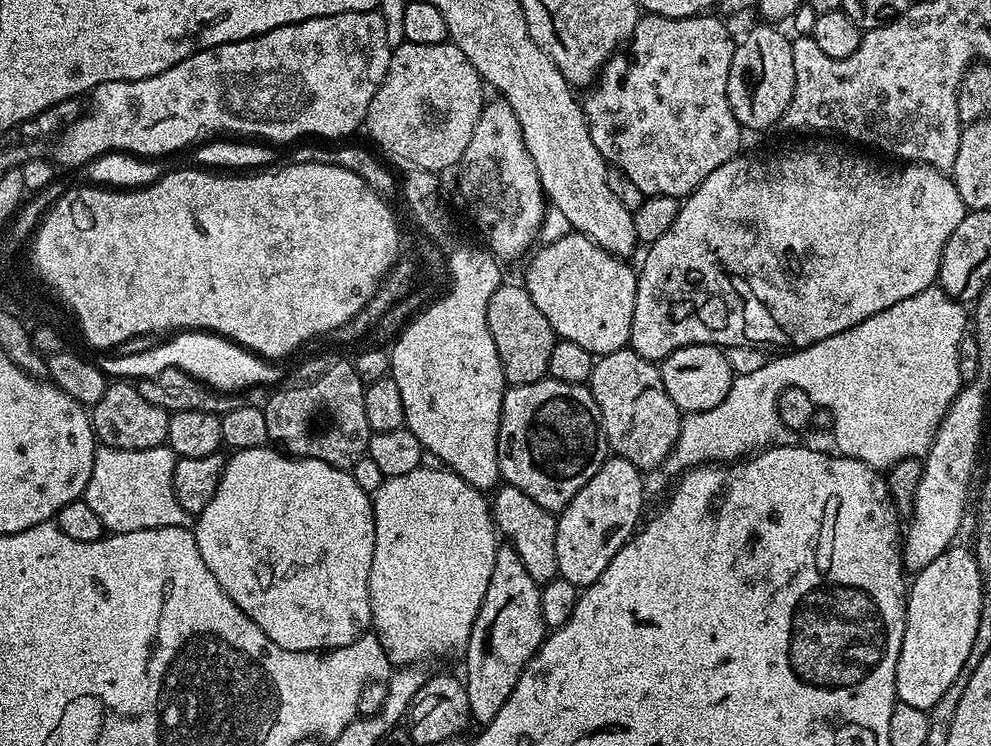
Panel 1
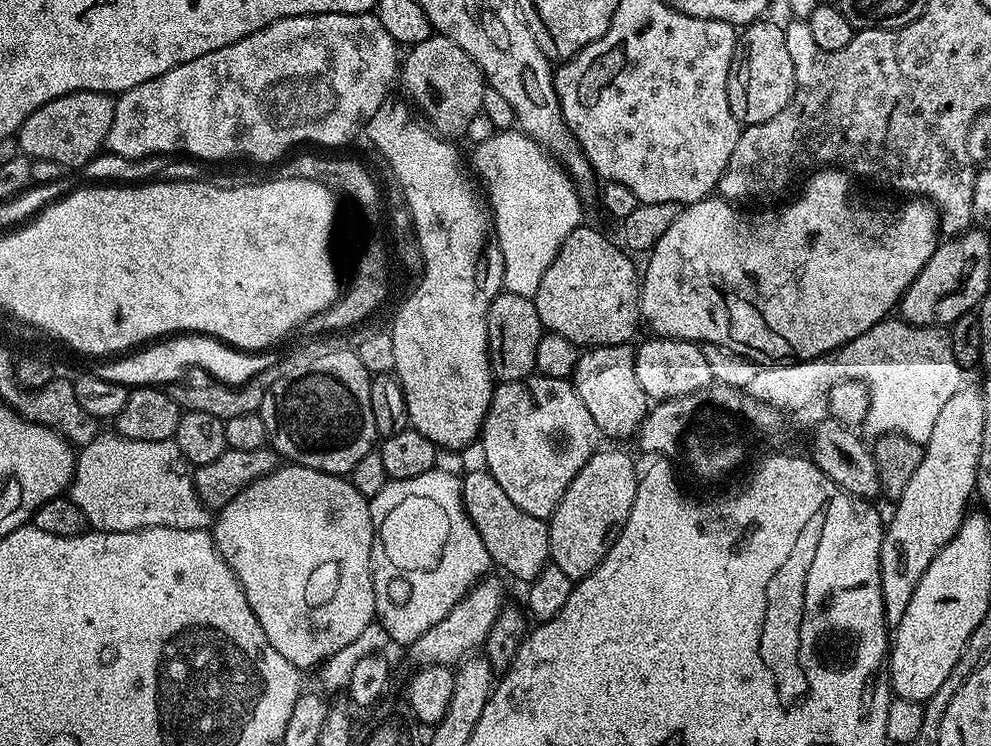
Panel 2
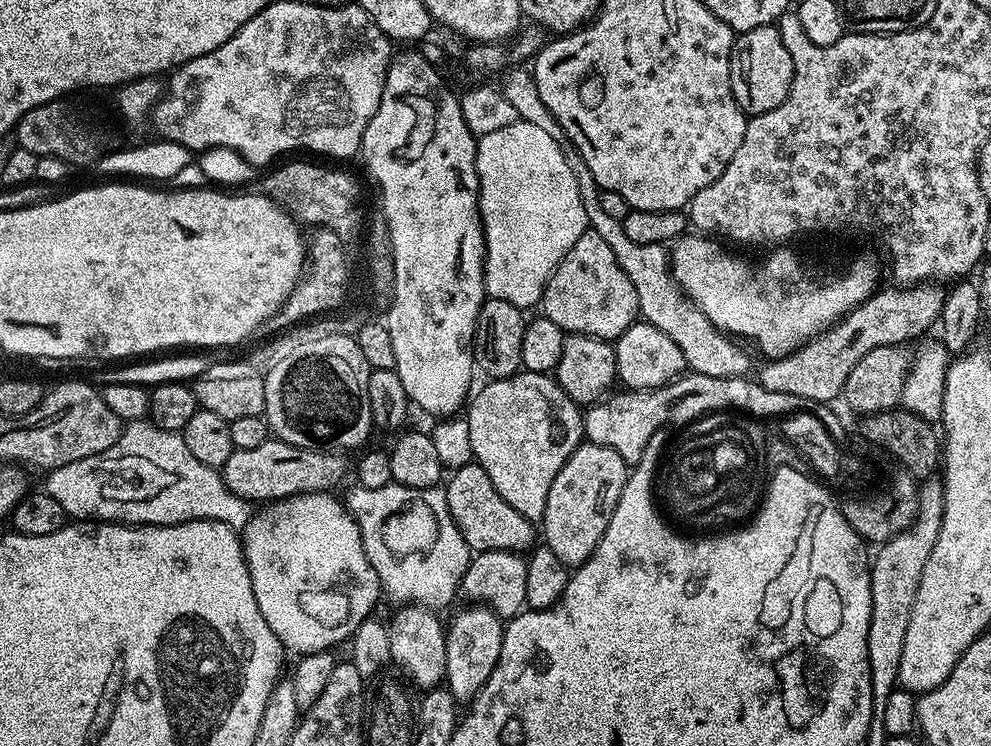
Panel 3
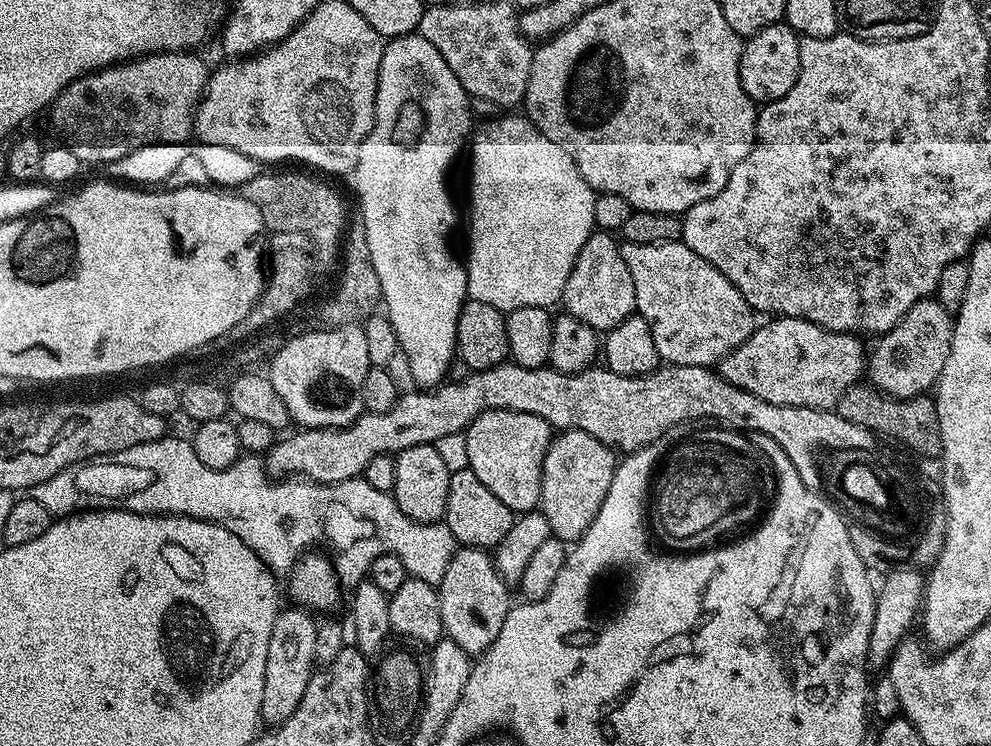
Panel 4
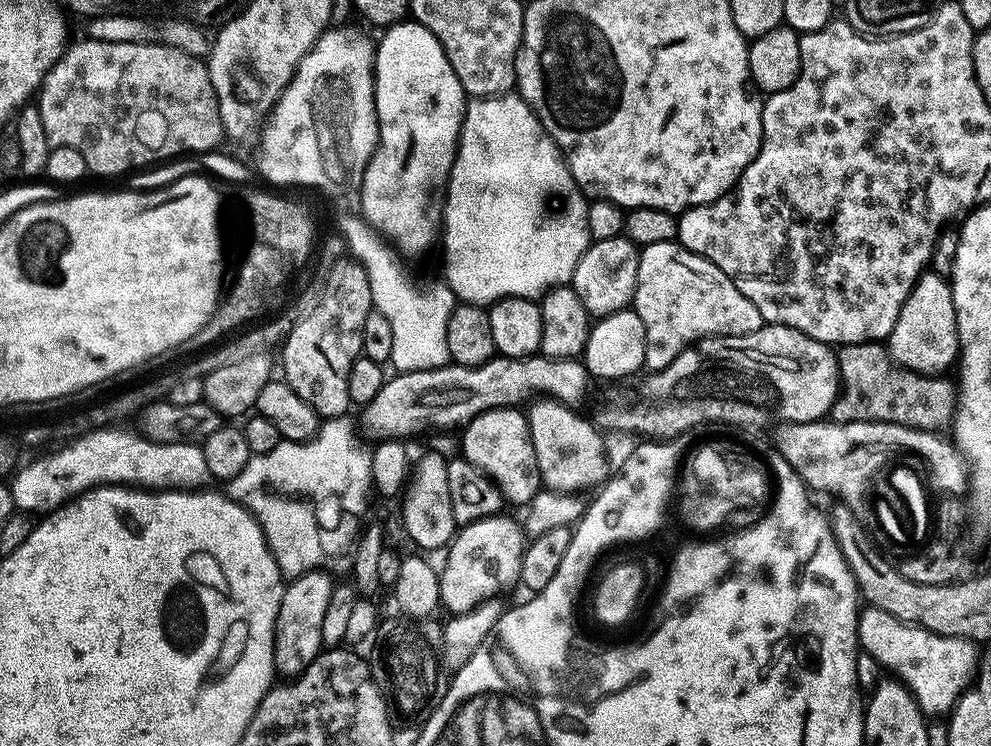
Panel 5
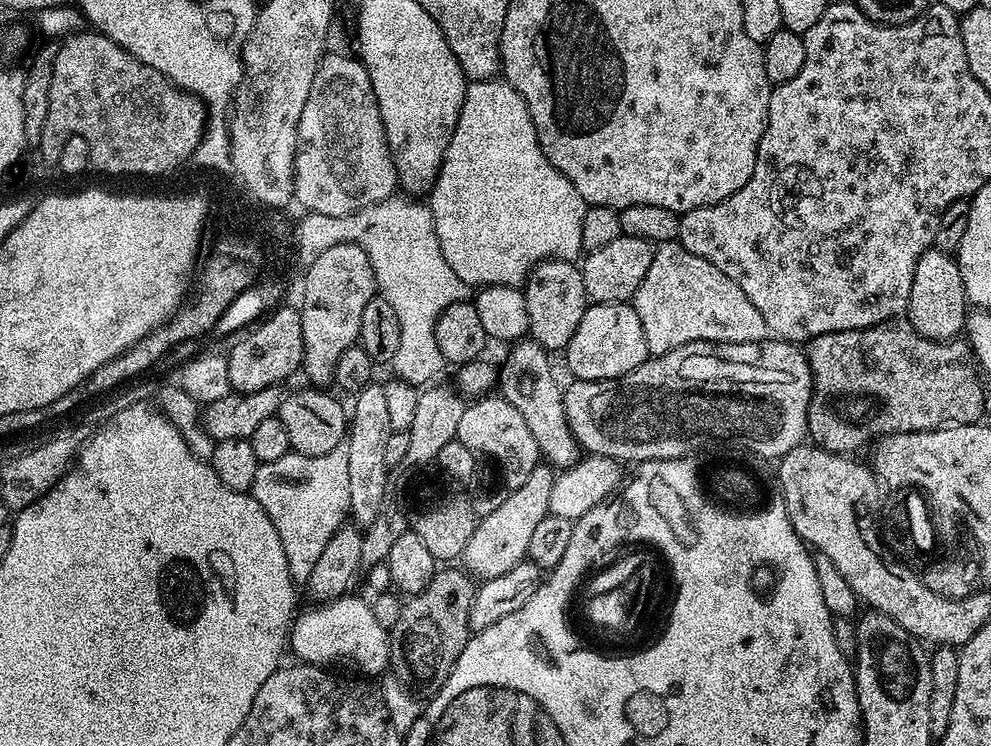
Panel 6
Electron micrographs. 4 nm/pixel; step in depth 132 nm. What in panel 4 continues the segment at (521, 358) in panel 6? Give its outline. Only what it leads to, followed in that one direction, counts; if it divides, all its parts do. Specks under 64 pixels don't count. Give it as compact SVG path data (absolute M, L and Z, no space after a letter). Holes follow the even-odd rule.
M564 430L553 439L542 466L538 508L550 522L550 530L554 536L565 542L575 542L580 539L580 535L588 529L590 522L594 522L594 518L606 498L606 490L610 490L610 482L614 482L617 463L618 456L613 449L609 448L607 444L598 442L598 438L590 438L590 434L586 434L582 430Z

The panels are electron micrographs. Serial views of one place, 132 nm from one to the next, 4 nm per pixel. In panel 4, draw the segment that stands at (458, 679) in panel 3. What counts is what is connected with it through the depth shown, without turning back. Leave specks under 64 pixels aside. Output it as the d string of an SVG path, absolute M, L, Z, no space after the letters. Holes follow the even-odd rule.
M457 547L450 558L450 566L446 566L446 574L442 574L438 591L444 636L458 642L458 646L462 646L468 656L483 657L494 638L498 638L510 607L510 588L500 577L495 559L482 548Z

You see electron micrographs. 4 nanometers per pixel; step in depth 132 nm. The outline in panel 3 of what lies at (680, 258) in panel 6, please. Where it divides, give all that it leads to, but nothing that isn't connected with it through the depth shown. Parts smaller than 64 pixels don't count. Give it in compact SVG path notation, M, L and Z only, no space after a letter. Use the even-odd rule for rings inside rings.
M564 142L561 143L560 149L566 162L570 162L574 170L574 178L578 182L578 194L586 210L589 229L596 232L598 238L604 239L606 246L610 246L610 250L614 250L614 258L618 258L618 266L622 266L622 270L626 270L626 278L634 282L634 294L638 294L640 307L639 315L647 323L658 326L658 330L662 330L662 334L666 334L666 338L670 338L678 346L678 350L682 350L684 363L691 371L710 374L710 378L748 376L751 373L753 357L733 337L719 332L710 322L710 318L702 314L700 305L693 304L684 295L684 291L677 286L676 279L672 277L669 249L663 244L642 246L642 242L633 242L627 236L623 223L610 218L610 214L602 210L601 189L597 188L586 162L582 162L576 147Z

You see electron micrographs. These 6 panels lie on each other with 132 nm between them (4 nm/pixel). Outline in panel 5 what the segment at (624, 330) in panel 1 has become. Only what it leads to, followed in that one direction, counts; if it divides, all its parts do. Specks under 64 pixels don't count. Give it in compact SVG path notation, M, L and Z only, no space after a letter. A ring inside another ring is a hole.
M623 234L605 240L592 240L589 243L582 258L578 258L578 266L574 266L570 285L578 298L582 298L582 306L586 306L589 316L609 316L625 311L631 305L638 282L639 261L640 248Z

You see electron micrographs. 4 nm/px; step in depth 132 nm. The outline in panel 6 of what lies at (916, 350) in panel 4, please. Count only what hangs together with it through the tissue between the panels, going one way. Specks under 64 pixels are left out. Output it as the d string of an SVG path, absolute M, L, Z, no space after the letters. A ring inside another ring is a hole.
M935 246L926 249L918 266L914 266L914 282L910 286L910 302L907 320L923 336L931 340L955 340L964 331L964 320L970 311L968 296L962 286L962 274L955 255L943 252Z

